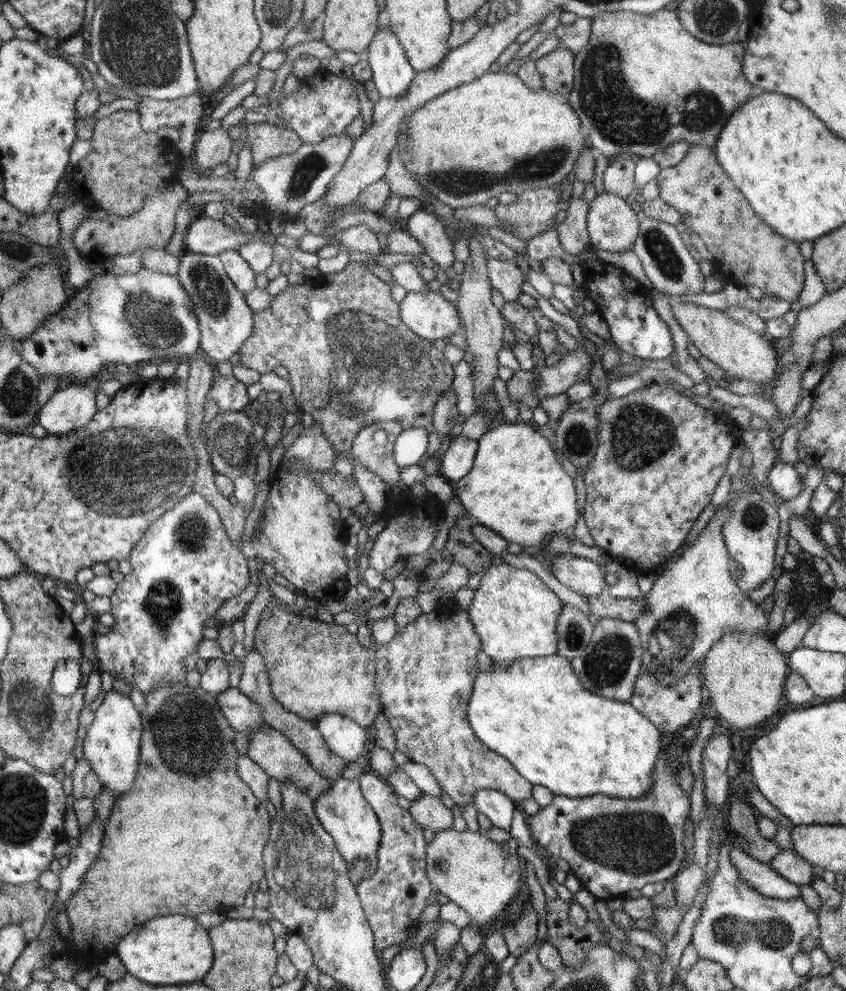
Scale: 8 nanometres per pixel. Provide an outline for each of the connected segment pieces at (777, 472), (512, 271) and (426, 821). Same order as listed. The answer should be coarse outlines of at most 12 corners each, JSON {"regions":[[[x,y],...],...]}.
{"regions":[[[776,460],[769,490],[784,501],[803,490],[792,463]],[[486,254],[492,288],[517,301],[526,279],[516,263]],[[423,794],[408,810],[422,829],[453,828],[453,812],[440,798]]]}

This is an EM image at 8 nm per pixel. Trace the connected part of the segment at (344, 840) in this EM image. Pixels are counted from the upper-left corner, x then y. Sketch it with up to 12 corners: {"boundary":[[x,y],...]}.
{"boundary":[[356,780],[313,802],[357,885],[376,874],[382,828]]}

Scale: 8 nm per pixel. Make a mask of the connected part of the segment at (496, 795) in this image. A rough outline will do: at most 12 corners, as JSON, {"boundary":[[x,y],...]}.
{"boundary":[[496,790],[479,791],[478,814],[509,831],[516,804]]}

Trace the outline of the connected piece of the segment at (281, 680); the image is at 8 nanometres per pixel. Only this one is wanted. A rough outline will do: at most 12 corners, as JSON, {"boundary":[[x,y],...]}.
{"boundary":[[269,602],[255,630],[272,696],[318,722],[381,712],[375,647]]}

